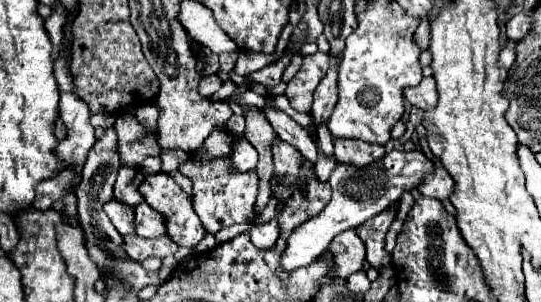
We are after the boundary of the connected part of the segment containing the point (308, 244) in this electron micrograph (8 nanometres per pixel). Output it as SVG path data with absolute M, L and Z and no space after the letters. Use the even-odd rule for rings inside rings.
M390 151L380 161L370 163L368 167L356 169L350 165L338 163L338 167L330 175L332 183L332 199L320 211L320 215L312 217L308 223L302 223L288 239L288 247L282 255L282 267L284 271L292 271L298 267L304 267L312 263L316 257L322 255L322 251L328 249L330 241L346 229L360 227L366 219L376 217L378 213L386 211L388 207L396 205L406 191L418 189L418 185L424 181L424 177L432 175L434 163L422 153L422 151Z

